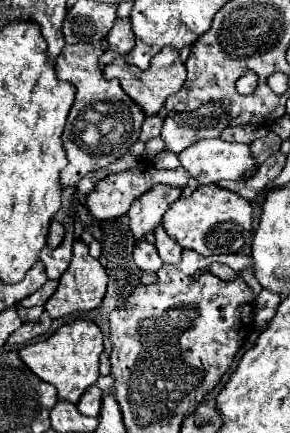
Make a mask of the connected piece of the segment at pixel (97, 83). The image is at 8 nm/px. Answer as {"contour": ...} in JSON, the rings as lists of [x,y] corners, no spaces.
{"contour":[[[100,40],[100,42],[80,42],[80,44],[66,44],[64,50],[60,52],[60,56],[56,58],[54,62],[54,68],[56,68],[56,76],[58,80],[66,80],[70,82],[74,88],[76,88],[76,100],[74,100],[74,106],[68,114],[68,120],[66,120],[66,128],[64,128],[64,134],[62,134],[62,142],[64,142],[64,148],[66,148],[66,154],[68,154],[68,166],[60,172],[60,182],[64,186],[70,186],[70,188],[76,188],[76,184],[88,174],[88,172],[94,172],[98,168],[106,168],[108,164],[112,164],[114,160],[118,160],[120,156],[124,156],[128,152],[128,148],[138,140],[138,134],[140,134],[140,128],[142,128],[142,122],[146,116],[142,116],[140,108],[126,96],[126,92],[122,92],[118,80],[104,80],[102,76],[102,68],[98,66],[98,58],[106,52],[106,42]]]}

